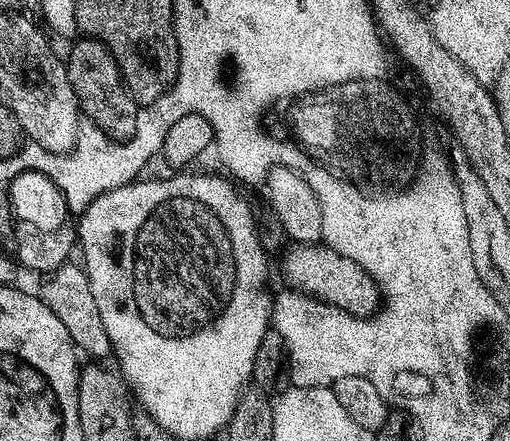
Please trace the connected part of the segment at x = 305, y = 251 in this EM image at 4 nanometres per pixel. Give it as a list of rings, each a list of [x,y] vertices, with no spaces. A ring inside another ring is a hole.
[[[297,243],[292,247],[294,249],[287,250],[281,261],[281,269],[285,272],[284,284],[290,290],[316,297],[318,301],[346,309],[357,316],[368,316],[376,310],[379,301],[377,287],[359,263],[347,259],[347,255],[339,255],[339,251],[324,243]]]

